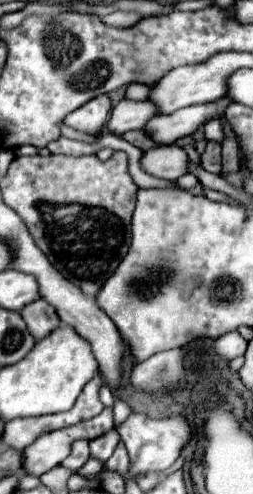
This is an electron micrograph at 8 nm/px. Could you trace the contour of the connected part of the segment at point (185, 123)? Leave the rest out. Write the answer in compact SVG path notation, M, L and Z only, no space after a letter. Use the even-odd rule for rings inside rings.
M222 97L214 103L204 103L204 105L192 105L192 107L184 107L178 109L170 115L158 115L152 117L146 123L146 133L152 141L160 143L160 145L170 145L180 137L192 135L200 125L204 125L208 119L214 119L218 115L224 113L226 105L230 103L230 99Z

